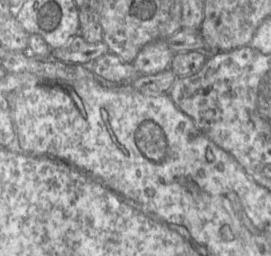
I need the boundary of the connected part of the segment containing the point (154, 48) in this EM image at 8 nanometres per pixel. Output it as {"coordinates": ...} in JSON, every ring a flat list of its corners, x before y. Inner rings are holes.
{"coordinates":[[165,39,152,41,141,48,133,65,141,75,154,75,169,68,174,57]]}

